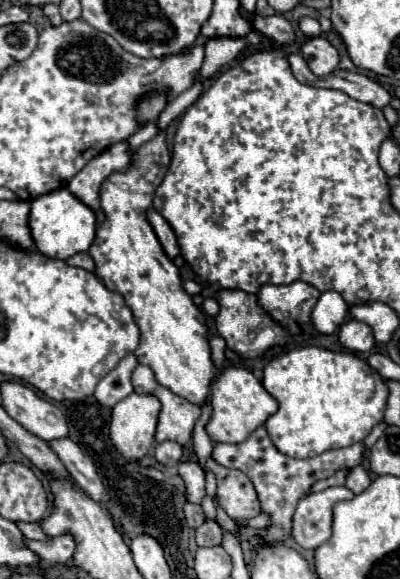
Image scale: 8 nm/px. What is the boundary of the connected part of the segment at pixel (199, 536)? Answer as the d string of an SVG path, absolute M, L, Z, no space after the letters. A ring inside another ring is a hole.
M208 520L196 530L196 542L198 546L216 546L222 542L222 530L216 522Z

